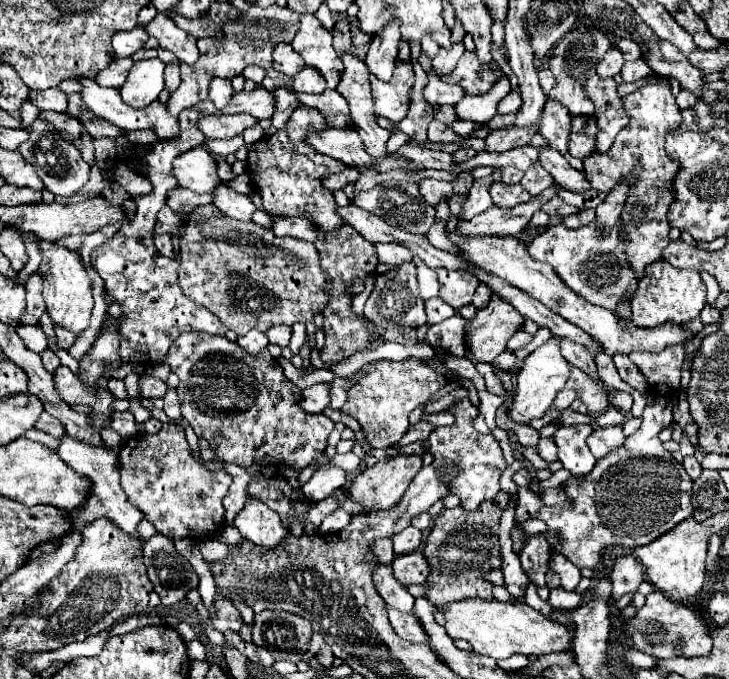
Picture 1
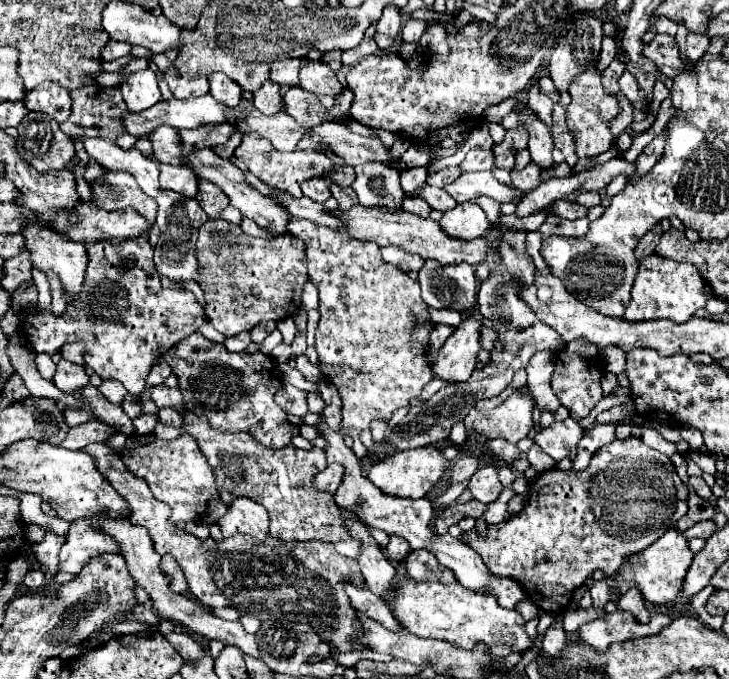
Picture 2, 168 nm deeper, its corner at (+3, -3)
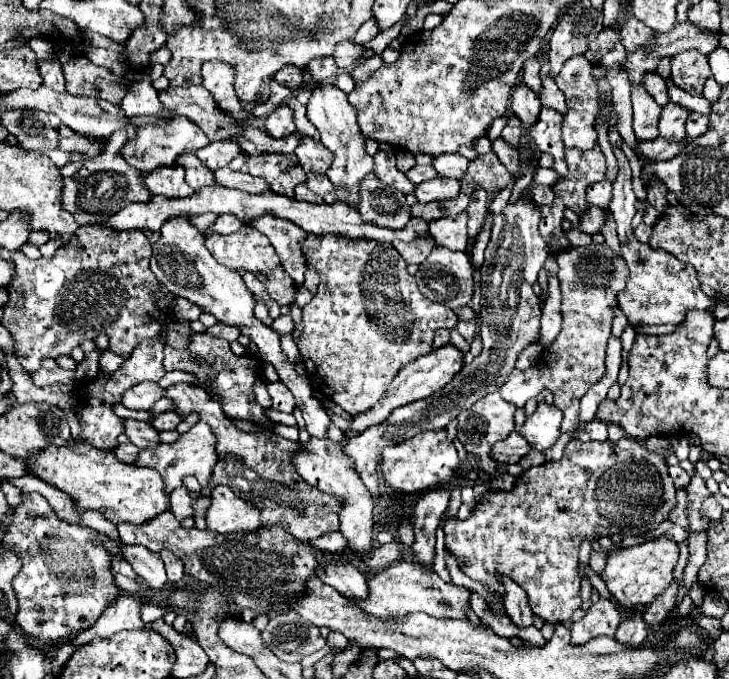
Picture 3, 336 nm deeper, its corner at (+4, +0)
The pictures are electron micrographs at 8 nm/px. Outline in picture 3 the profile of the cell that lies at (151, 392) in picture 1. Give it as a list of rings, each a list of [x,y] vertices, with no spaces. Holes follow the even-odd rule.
[[[175,384],[175,386],[167,388],[167,398],[171,398],[177,404],[181,416],[187,416],[189,412],[199,412],[201,420],[205,420],[213,428],[213,434],[217,436],[217,452],[219,452],[219,462],[215,466],[213,480],[215,480],[215,484],[229,486],[231,490],[235,490],[237,496],[241,496],[241,498],[249,500],[253,506],[257,506],[259,512],[261,512],[261,526],[271,528],[275,524],[281,524],[285,528],[285,532],[293,534],[297,540],[303,540],[303,542],[305,540],[319,538],[325,532],[337,532],[339,530],[337,516],[339,516],[341,504],[337,504],[337,500],[333,500],[333,496],[325,496],[325,492],[317,492],[317,488],[313,488],[311,484],[305,484],[305,480],[301,480],[301,476],[295,472],[295,468],[291,464],[291,454],[297,452],[297,444],[293,440],[279,438],[273,432],[265,432],[265,434],[243,434],[223,414],[219,402],[213,400],[201,386]]]

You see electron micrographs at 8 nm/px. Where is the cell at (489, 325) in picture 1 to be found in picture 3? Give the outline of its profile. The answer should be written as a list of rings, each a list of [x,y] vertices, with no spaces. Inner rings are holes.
[[[447,344],[439,350],[433,350],[417,360],[413,360],[413,364],[407,364],[405,368],[401,368],[401,372],[397,374],[397,380],[393,380],[393,384],[389,384],[389,392],[385,392],[385,396],[381,396],[381,400],[369,408],[369,412],[361,412],[357,416],[353,416],[349,428],[343,432],[345,438],[353,438],[353,436],[359,436],[365,428],[369,426],[377,426],[381,422],[385,422],[389,418],[389,414],[403,406],[403,404],[409,404],[409,402],[415,402],[415,400],[421,400],[421,398],[427,398],[427,396],[433,396],[435,392],[439,392],[447,382],[453,380],[453,376],[463,368],[463,352],[457,350],[455,346]]]

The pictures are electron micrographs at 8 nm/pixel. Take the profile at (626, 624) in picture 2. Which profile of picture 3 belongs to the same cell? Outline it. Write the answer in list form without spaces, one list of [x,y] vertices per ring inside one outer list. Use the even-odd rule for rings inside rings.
[[[613,600],[595,602],[583,620],[571,626],[571,644],[585,644],[597,636],[613,636],[621,624],[621,612]]]

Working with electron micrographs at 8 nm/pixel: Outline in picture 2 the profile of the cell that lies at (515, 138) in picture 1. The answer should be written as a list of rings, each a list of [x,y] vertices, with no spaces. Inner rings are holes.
[[[472,147],[466,155],[466,159],[460,163],[460,169],[462,171],[488,171],[494,167],[494,163],[496,163],[496,159],[494,159],[492,147],[490,149]]]

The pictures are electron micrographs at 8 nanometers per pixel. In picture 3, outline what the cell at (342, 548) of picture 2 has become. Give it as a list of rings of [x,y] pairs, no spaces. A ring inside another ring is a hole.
[[[329,532],[325,536],[319,536],[317,540],[309,540],[309,544],[317,550],[323,550],[323,552],[331,552],[331,554],[337,554],[337,552],[343,552],[347,548],[345,544],[345,536],[341,536],[341,532]]]

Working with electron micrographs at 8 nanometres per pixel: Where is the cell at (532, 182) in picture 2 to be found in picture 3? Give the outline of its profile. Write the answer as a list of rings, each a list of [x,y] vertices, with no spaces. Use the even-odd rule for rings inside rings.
[[[501,136],[493,140],[493,152],[499,156],[499,160],[505,164],[505,168],[513,174],[519,176],[521,174],[521,162],[519,162],[519,150],[513,148],[513,144],[509,144],[507,140],[503,140]]]

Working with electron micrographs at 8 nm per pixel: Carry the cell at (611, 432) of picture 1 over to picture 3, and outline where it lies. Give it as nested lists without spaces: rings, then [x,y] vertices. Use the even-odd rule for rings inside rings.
[[[591,420],[585,424],[585,432],[591,436],[591,440],[607,440],[607,422]]]

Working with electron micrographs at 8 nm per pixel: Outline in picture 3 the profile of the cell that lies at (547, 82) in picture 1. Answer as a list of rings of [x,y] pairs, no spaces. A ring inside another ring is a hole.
[[[549,74],[541,76],[541,96],[539,96],[539,100],[541,100],[543,106],[549,106],[549,108],[553,108],[553,110],[557,110],[565,116],[565,112],[567,112],[565,98],[561,96],[561,90],[557,88],[555,80]]]

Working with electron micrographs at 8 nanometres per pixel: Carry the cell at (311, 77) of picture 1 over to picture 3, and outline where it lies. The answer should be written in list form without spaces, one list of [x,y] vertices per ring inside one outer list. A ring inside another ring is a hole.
[[[281,106],[271,112],[265,120],[265,132],[273,138],[287,138],[295,132],[293,124],[293,110],[289,106]]]

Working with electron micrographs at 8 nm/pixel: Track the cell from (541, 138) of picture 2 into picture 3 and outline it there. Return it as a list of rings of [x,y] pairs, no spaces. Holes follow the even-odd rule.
[[[517,84],[517,88],[513,88],[511,110],[521,120],[521,124],[529,128],[533,122],[537,122],[541,102],[535,92],[529,92],[529,88],[525,88],[525,84]]]

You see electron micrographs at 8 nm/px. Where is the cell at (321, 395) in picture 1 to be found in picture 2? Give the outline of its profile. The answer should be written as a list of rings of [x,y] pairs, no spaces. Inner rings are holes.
[[[284,385],[278,393],[276,393],[276,403],[290,415],[298,415],[304,417],[308,413],[308,403],[306,403],[306,393],[292,387],[292,385]]]

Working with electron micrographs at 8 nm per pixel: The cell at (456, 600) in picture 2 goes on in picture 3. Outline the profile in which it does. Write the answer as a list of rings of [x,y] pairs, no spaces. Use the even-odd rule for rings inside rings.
[[[397,562],[369,578],[369,596],[365,600],[353,600],[361,610],[389,618],[405,616],[411,612],[425,612],[433,618],[465,618],[469,610],[469,590],[455,584],[445,584],[433,570],[421,568],[419,564]]]

